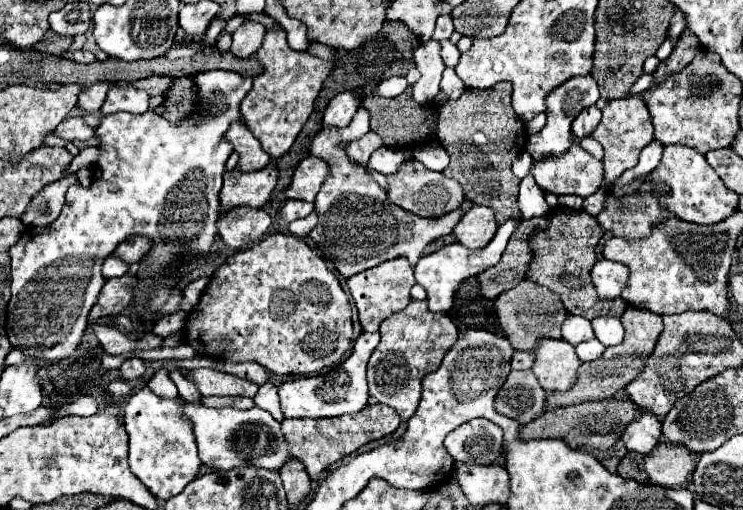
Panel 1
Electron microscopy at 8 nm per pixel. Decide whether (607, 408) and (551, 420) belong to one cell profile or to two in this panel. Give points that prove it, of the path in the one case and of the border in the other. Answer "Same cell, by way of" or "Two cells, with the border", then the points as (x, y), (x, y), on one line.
Same cell, by way of (579, 416)

